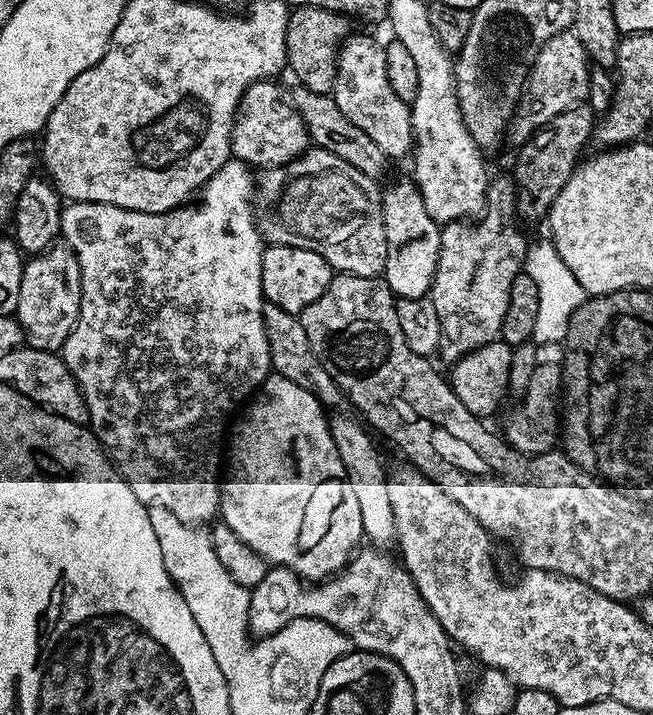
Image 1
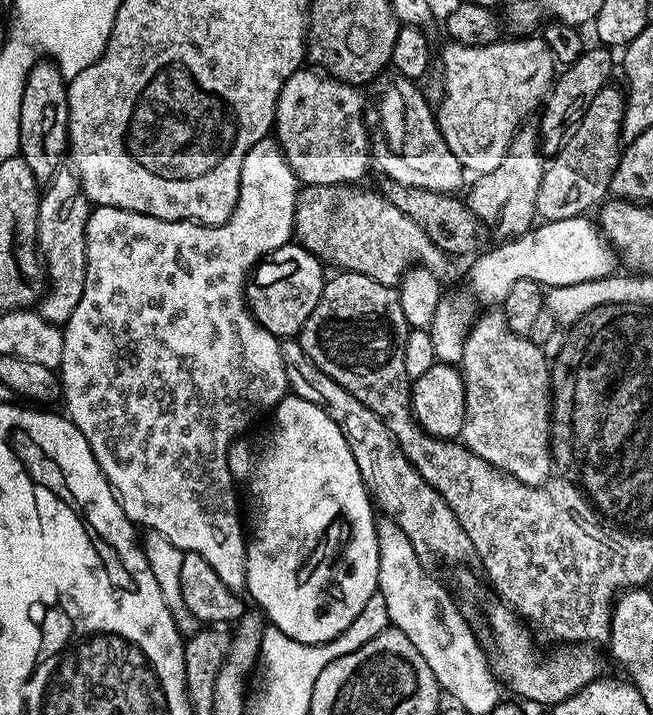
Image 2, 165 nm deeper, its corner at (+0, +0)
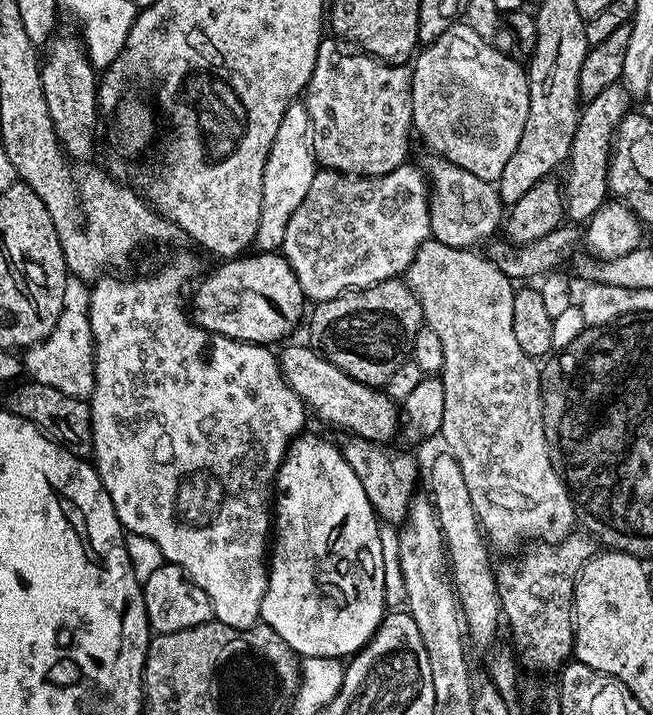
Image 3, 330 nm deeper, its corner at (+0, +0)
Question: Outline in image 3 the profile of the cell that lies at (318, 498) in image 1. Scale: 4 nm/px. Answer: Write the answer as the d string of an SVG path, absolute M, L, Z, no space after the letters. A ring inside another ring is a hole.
M301 434L288 446L288 452L280 463L274 485L274 535L270 540L270 559L268 561L268 585L266 594L260 603L260 620L269 624L290 646L297 656L335 656L337 658L351 658L360 649L367 646L370 638L378 630L386 615L384 602L384 567L382 566L382 538L380 537L381 521L378 519L370 498L366 498L366 490L362 490L362 482L358 482L358 474L346 462L339 447L320 436Z

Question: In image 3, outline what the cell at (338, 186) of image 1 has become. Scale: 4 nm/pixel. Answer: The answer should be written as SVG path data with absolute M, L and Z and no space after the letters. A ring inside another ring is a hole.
M430 238L414 254L406 273L408 288L416 295L424 311L424 324L430 330L434 330L434 334L438 334L438 339L442 341L444 409L442 410L442 426L439 435L444 436L445 442L448 443L445 444L447 451L451 452L454 459L461 464L462 475L466 478L470 502L473 503L479 526L492 544L494 542L500 548L517 547L516 549L519 549L525 542L559 542L573 531L572 524L577 523L576 506L572 503L572 496L568 493L568 488L561 480L548 453L544 419L542 418L542 402L540 401L540 368L537 361L526 355L522 346L518 346L518 338L514 338L514 294L516 293L514 281L506 274L502 274L502 270L498 270L498 266L493 260L489 260L487 255L480 253L479 256L478 253L479 251L476 250L446 246L442 242Z

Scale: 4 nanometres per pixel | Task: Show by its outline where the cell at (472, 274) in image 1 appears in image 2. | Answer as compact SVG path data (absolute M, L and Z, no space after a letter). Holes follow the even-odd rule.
M525 122L516 129L510 146L498 162L498 166L489 172L481 172L467 189L468 209L486 226L500 224L501 237L515 238L527 232L537 223L536 202L538 186L542 186L542 174L546 167L546 157L540 150L540 129L535 123Z

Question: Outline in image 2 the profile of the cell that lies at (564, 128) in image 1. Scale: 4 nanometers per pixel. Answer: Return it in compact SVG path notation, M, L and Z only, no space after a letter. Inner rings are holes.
M603 46L595 47L585 47L584 53L557 75L543 101L538 127L540 129L540 150L545 157L551 158L556 155L557 150L564 145L569 131L575 128L582 114L586 114L590 102L594 102L594 94L598 94L598 90L602 90L609 83L608 75L612 72L613 53Z

